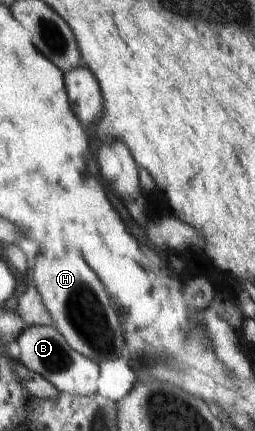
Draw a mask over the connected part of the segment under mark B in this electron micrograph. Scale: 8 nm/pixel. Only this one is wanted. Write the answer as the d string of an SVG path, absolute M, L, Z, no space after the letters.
M27 326L18 336L19 359L25 368L33 368L59 392L70 395L91 396L97 393L99 366L73 350L55 326Z

